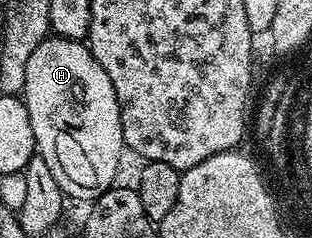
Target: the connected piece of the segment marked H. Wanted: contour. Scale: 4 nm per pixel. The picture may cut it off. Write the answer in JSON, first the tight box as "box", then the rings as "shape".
{"box":[23,36,126,200],"shape":[[[48,36],[42,40],[27,63],[23,101],[27,116],[31,116],[31,132],[35,132],[36,153],[51,168],[51,176],[59,180],[62,194],[73,198],[96,200],[118,181],[121,150],[126,149],[121,123],[121,105],[111,88],[111,76],[103,72],[99,60],[89,51],[84,41]]]}

